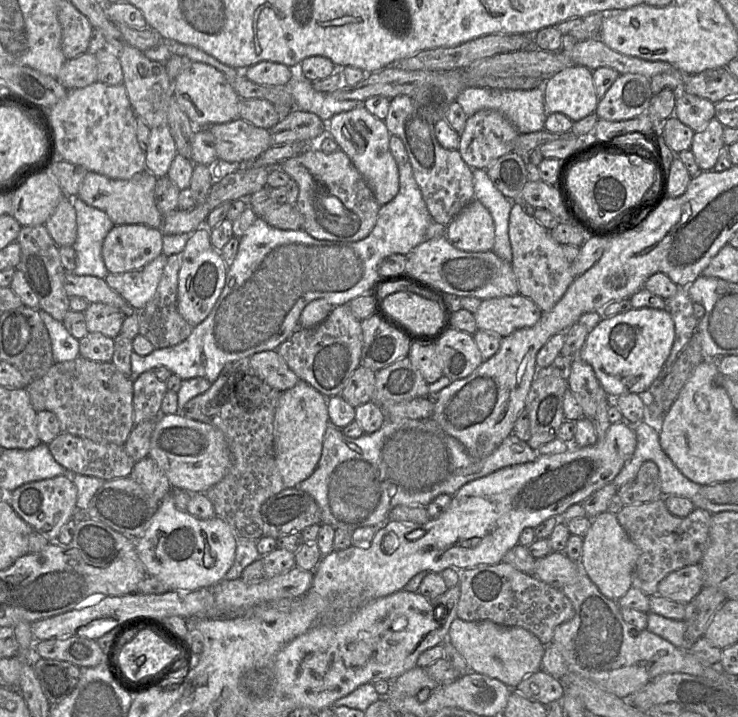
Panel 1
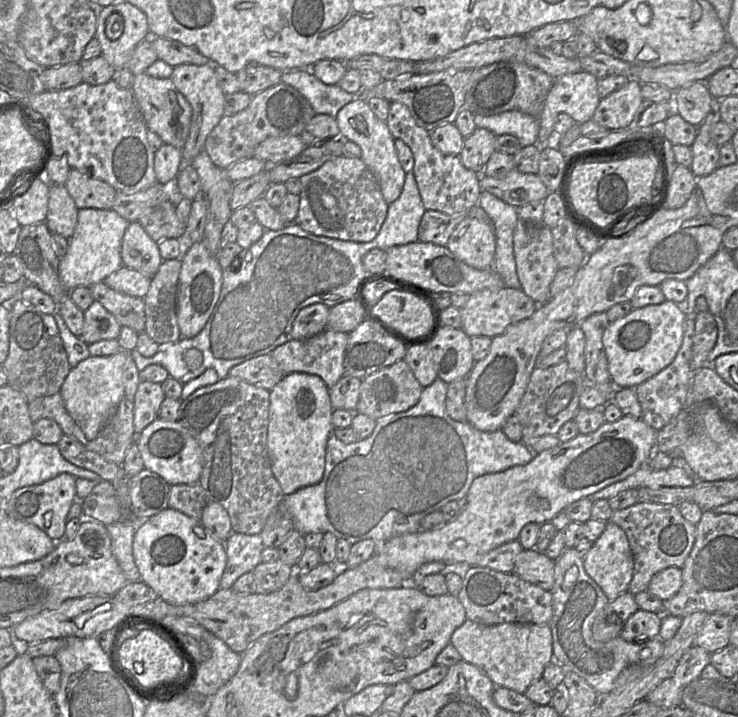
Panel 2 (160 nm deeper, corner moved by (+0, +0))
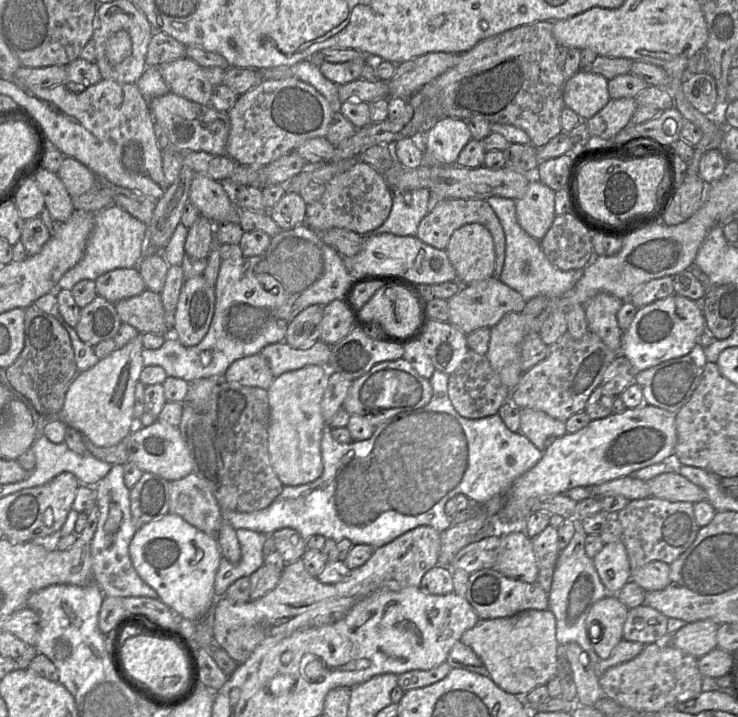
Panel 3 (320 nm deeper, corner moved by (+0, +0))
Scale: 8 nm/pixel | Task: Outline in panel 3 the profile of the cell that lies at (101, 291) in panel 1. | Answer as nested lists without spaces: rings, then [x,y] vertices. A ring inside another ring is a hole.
[[[146,289],[141,294],[114,304],[122,323],[130,324],[139,333],[166,336],[169,332],[159,293]]]

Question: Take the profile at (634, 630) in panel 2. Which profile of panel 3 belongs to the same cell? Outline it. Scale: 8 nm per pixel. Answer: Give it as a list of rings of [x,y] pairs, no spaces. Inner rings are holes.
[[[645,604],[629,609],[623,627],[623,639],[644,645],[668,639],[668,617]]]

